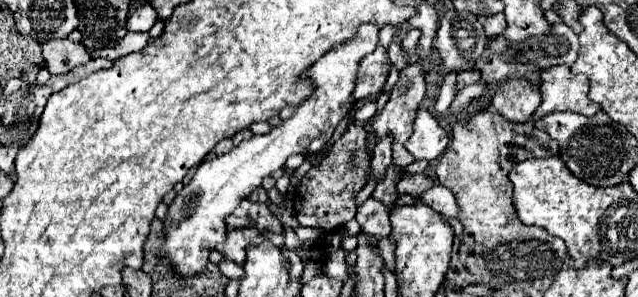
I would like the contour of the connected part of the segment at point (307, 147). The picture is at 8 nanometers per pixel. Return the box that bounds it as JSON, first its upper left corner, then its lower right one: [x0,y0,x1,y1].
[162,23,378,275]

